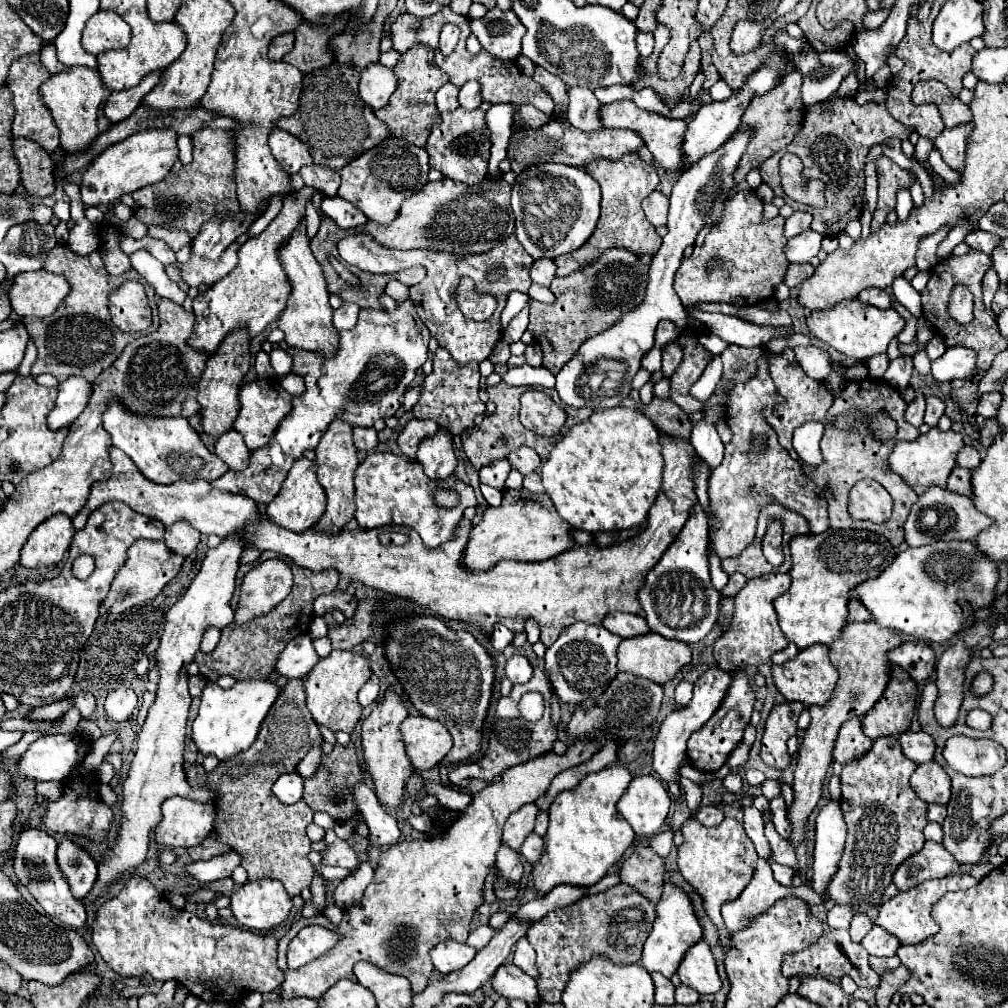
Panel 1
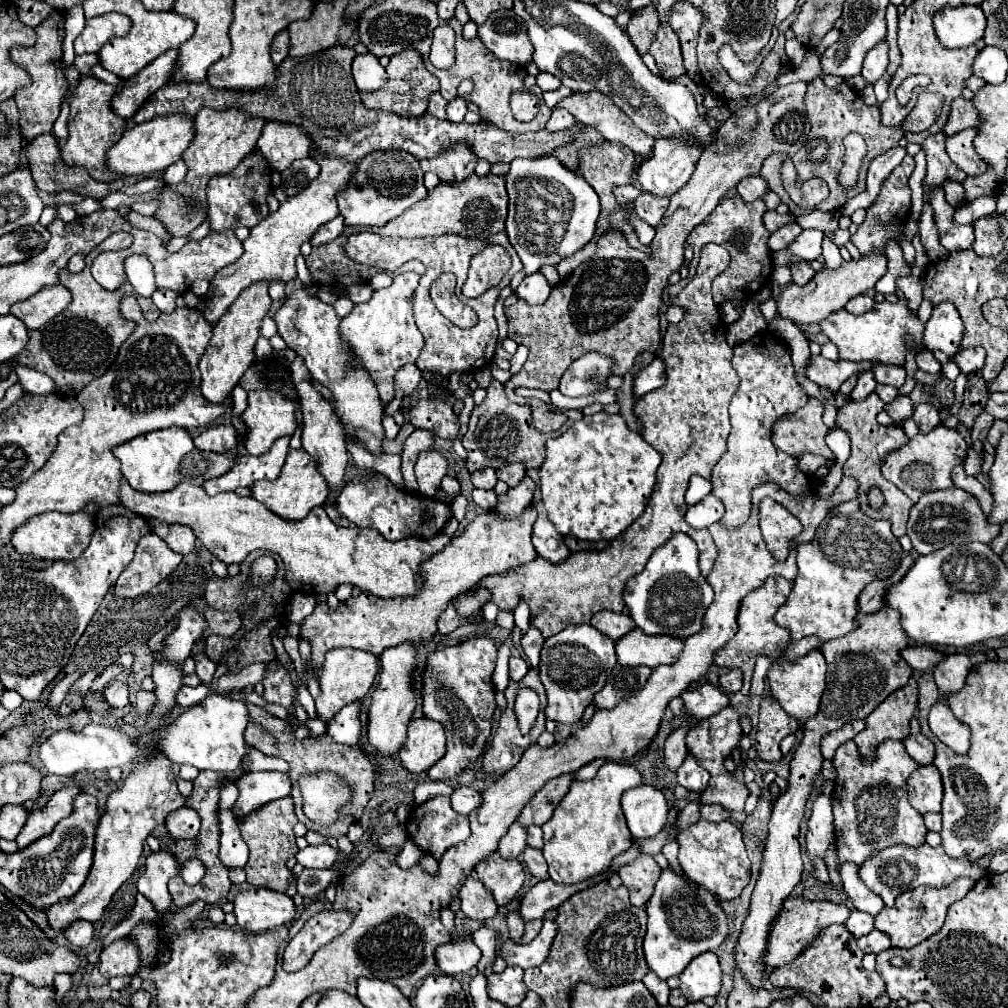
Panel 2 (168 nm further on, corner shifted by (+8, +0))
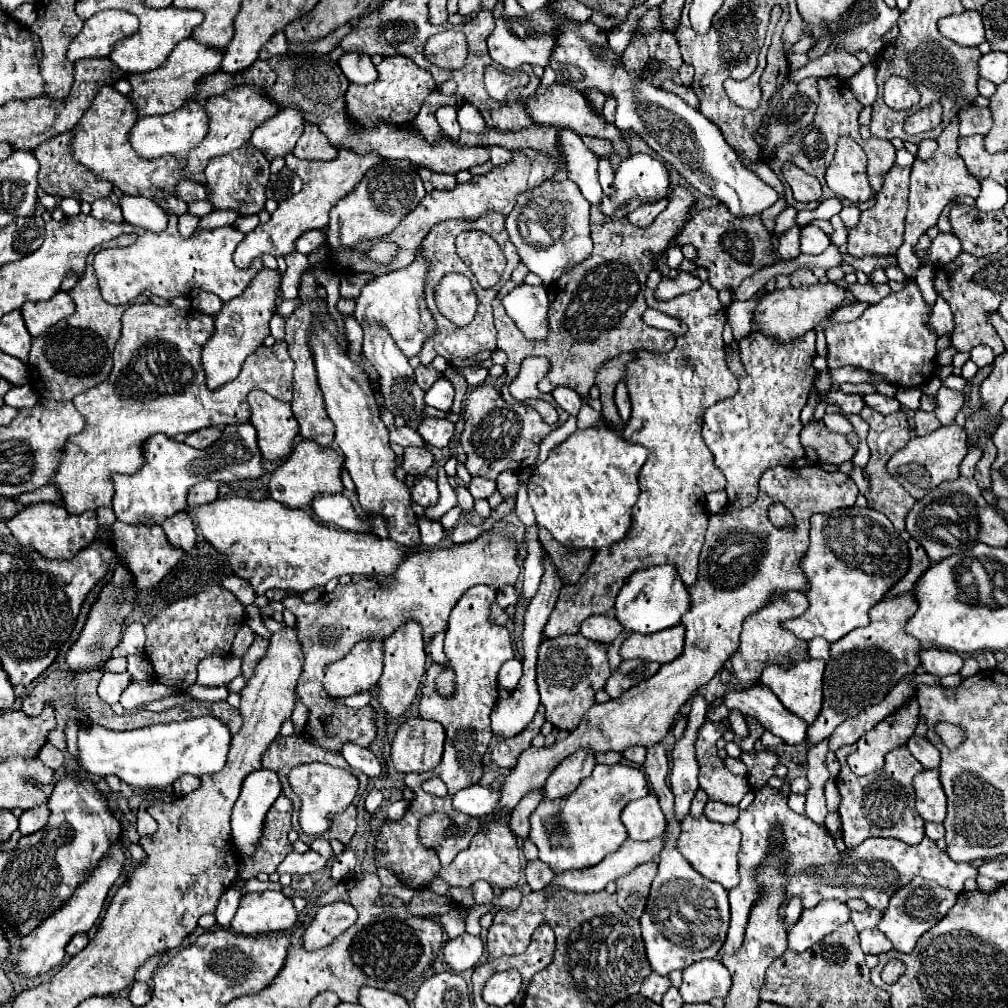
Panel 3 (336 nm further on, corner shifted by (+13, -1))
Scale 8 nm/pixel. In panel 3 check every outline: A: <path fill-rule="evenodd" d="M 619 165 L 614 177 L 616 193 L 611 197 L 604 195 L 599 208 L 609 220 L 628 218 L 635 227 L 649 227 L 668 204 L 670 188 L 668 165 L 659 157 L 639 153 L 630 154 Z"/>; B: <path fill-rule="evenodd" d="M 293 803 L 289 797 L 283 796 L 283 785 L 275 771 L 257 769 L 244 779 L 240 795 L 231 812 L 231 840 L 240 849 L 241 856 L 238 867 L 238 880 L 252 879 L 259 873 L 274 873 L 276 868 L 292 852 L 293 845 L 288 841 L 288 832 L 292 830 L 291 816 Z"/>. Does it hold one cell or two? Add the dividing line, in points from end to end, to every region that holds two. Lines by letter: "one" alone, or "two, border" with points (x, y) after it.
A: two, border (666, 198), (660, 198), (653, 203), (641, 204), (627, 217)
B: two, border (282, 796), (266, 812), (254, 849), (249, 854), (242, 855)

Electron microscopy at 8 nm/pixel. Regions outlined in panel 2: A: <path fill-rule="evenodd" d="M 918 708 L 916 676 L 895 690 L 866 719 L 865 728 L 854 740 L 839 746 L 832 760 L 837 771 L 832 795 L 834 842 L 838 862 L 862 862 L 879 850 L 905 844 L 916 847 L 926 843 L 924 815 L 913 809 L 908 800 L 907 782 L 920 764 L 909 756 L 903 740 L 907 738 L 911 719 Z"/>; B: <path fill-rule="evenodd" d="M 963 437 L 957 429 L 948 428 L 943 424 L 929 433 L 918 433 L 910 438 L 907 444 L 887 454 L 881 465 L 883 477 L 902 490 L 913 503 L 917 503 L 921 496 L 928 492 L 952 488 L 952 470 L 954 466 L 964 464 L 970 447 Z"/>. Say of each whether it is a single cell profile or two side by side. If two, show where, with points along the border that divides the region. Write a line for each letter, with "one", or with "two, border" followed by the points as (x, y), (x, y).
A: two, border (854, 740), (860, 757), (867, 761), (875, 758), (875, 749), (883, 741), (902, 741)
B: one

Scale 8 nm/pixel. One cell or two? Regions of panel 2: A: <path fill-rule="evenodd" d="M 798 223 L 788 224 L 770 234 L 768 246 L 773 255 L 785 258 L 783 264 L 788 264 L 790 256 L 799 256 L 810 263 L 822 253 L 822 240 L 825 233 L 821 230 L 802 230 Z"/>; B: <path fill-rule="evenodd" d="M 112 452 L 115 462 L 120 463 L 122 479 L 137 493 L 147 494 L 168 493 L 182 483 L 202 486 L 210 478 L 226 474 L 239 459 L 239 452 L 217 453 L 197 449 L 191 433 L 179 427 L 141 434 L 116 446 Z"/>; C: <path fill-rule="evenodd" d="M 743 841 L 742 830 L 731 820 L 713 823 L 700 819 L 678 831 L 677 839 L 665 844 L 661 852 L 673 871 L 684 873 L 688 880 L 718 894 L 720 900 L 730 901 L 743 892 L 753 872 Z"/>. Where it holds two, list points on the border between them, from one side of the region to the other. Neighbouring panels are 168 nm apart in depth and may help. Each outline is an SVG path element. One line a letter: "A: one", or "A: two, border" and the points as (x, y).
A: two, border (802, 230), (788, 247), (783, 249), (778, 255)
B: one
C: two, border (677, 839), (677, 860), (682, 872)

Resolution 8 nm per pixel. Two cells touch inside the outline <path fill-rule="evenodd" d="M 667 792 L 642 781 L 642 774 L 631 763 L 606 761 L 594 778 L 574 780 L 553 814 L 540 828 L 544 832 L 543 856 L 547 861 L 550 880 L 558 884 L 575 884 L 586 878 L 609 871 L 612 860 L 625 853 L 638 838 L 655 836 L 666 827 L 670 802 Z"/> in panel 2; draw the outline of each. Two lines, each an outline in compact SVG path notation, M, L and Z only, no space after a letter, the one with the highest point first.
M606 761L594 778L574 780L569 792L563 797L553 814L540 828L544 832L543 856L547 861L550 880L558 884L575 884L586 878L595 877L603 871L609 871L612 860L618 854L625 853L635 843L627 827L626 818L621 807L621 797L629 789L642 786L642 774L631 763Z
M645 783L623 793L621 807L633 839L655 836L666 827L670 810L667 796L662 789Z

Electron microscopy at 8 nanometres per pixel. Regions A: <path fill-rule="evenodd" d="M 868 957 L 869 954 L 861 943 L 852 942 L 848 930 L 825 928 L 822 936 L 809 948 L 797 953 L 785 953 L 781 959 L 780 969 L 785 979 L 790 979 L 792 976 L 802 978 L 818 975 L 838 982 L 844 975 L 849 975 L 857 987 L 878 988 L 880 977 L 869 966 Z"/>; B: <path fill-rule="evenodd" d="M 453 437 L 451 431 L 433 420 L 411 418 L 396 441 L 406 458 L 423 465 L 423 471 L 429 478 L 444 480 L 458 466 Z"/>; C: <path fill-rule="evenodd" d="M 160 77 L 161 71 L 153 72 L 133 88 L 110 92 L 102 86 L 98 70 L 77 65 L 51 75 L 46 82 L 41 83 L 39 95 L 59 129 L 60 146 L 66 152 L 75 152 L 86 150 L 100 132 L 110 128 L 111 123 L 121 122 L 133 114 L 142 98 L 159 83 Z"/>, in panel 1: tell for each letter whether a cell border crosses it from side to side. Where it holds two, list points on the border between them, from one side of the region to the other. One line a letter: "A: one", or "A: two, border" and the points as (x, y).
A: one
B: two, border (440, 427), (433, 435), (426, 436), (418, 444), (415, 453), (416, 459)
C: two, border (112, 92), (106, 99), (103, 107), (104, 115), (111, 122)

